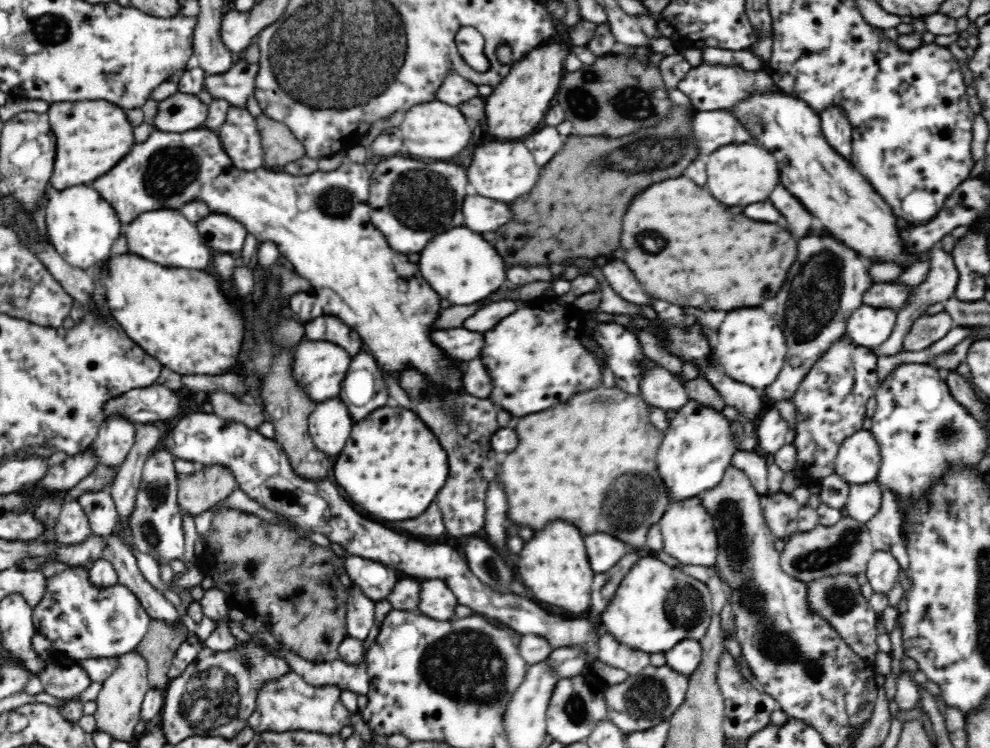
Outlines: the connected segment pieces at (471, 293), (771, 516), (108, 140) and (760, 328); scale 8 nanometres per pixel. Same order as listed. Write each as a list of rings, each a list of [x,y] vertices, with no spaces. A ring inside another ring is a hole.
[[[465,226],[438,234],[430,240],[420,256],[420,270],[430,286],[453,305],[464,306],[486,300],[486,296],[506,286],[506,266],[501,254],[486,240]]]
[[[781,490],[769,494],[762,499],[761,505],[764,508],[762,516],[766,518],[766,524],[770,526],[775,538],[784,540],[799,530],[798,517],[801,506],[791,494]]]
[[[79,101],[50,103],[47,111],[51,130],[54,130],[58,154],[50,183],[58,190],[88,184],[112,170],[134,146],[134,129],[128,122],[124,108],[107,102]]]
[[[738,308],[728,312],[726,320],[716,332],[716,338],[714,334],[710,336],[710,346],[714,348],[718,362],[730,378],[761,392],[776,380],[786,360],[786,342],[782,328],[778,326],[776,318],[762,308]]]

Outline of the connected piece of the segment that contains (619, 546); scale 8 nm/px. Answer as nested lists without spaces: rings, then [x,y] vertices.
[[[590,534],[584,538],[588,558],[592,564],[592,570],[606,572],[617,564],[619,558],[624,556],[628,545],[610,534]]]

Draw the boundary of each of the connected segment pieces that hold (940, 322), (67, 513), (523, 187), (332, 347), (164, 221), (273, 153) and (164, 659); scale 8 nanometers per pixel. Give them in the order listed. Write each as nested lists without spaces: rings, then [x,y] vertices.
[[[945,310],[934,315],[921,315],[902,338],[903,351],[918,352],[944,338],[952,328],[952,317]]]
[[[77,500],[65,502],[54,524],[57,540],[62,544],[76,544],[86,540],[90,534],[93,534],[88,520],[85,510]]]
[[[490,140],[484,146],[476,148],[472,164],[466,168],[469,189],[474,194],[512,203],[518,197],[529,193],[539,178],[540,168],[535,164],[534,156],[520,142],[498,142]]]
[[[303,339],[295,348],[293,375],[300,381],[302,389],[314,402],[322,402],[339,396],[350,363],[351,356],[342,346],[338,346],[338,343]]]
[[[179,209],[151,210],[139,214],[128,226],[126,236],[130,253],[162,266],[204,270],[212,262],[212,252],[206,244],[202,244],[195,223],[190,222]]]
[[[262,114],[255,120],[261,137],[265,168],[280,169],[304,157],[303,145],[291,134],[290,128]]]
[[[181,616],[174,625],[162,620],[152,620],[148,634],[136,650],[147,661],[147,679],[151,688],[166,688],[170,681],[167,674],[174,656],[189,634]]]

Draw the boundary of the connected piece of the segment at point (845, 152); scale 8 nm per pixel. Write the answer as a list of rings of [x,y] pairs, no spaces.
[[[832,106],[819,115],[821,130],[830,148],[850,160],[852,154],[852,126],[842,107]]]

